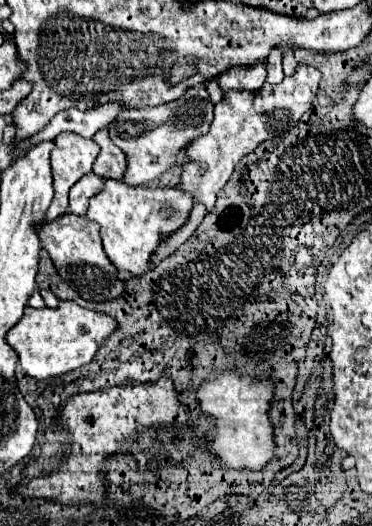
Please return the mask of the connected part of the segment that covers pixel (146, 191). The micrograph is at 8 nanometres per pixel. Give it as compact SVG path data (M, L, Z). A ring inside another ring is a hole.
M105 180L105 188L89 200L87 218L99 222L103 248L109 260L131 276L143 276L151 270L151 258L159 244L187 224L191 208L193 196L175 186L145 188L127 186L119 180Z

